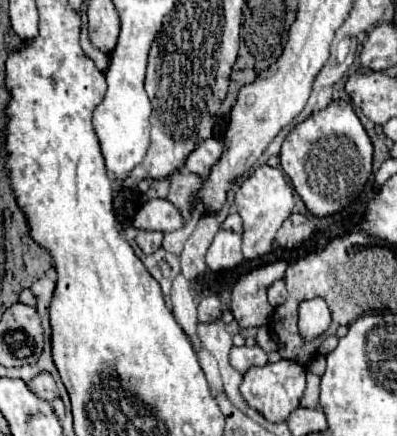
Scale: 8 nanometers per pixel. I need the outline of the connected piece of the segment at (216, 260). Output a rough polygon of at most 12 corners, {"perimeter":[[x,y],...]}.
{"perimeter":[[219,230],[205,260],[215,272],[243,262],[241,236]]}

